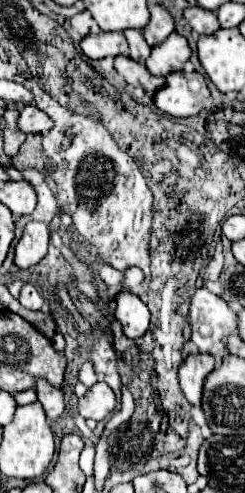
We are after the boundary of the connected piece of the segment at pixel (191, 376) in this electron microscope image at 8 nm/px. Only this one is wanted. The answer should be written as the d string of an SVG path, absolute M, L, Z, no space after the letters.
M199 352L191 354L181 364L181 368L179 368L179 382L181 382L181 390L183 390L185 398L191 404L201 406L203 384L205 384L205 378L211 372L213 366L215 366L215 358L207 356L207 354L199 354Z

